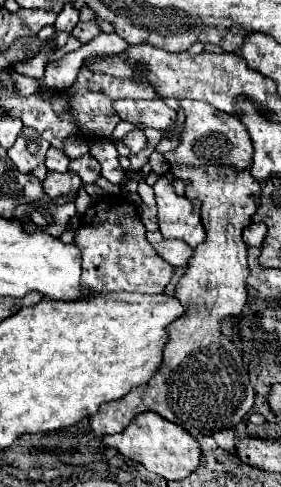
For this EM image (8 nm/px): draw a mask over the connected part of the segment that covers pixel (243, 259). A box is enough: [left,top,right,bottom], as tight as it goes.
[91,166,261,440]

